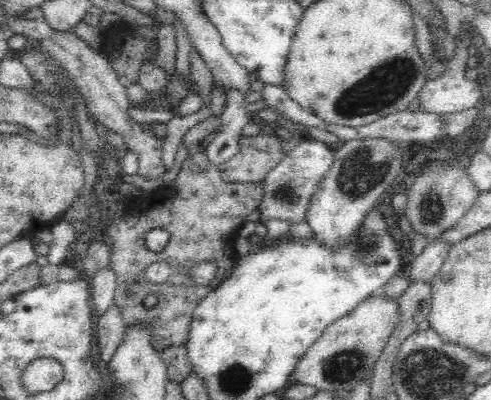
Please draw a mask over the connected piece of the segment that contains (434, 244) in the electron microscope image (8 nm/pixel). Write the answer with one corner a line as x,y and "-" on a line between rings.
439,238
428,242
427,246
411,262
407,273
409,284
416,280
417,283
432,283
440,266
447,258
449,249
453,244
439,241

